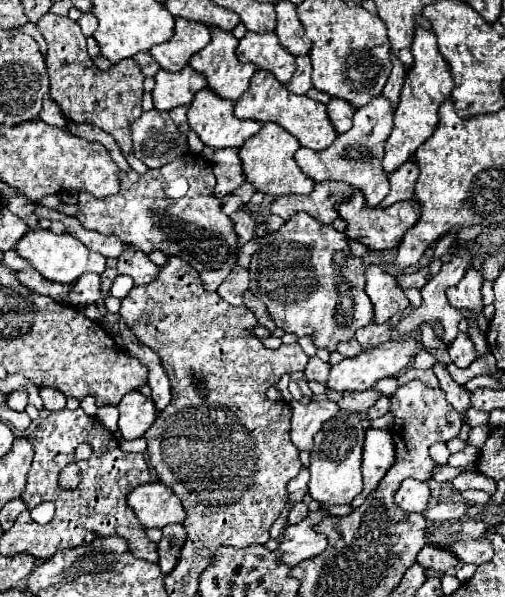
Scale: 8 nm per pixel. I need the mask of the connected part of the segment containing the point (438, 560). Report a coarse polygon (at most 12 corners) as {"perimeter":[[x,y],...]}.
{"perimeter":[[426,543],[416,559],[426,569],[444,573],[458,565],[456,555]]}

